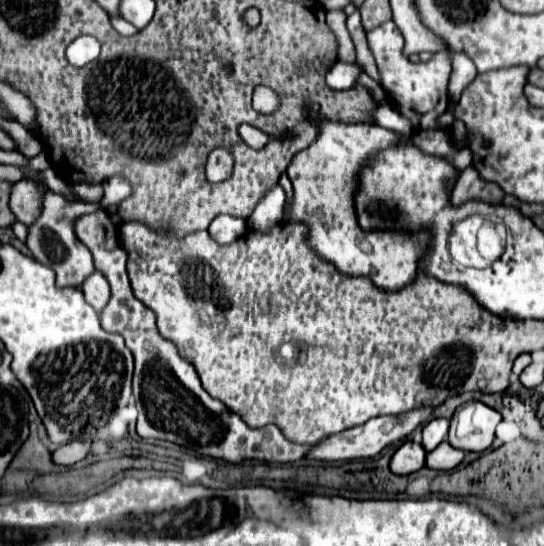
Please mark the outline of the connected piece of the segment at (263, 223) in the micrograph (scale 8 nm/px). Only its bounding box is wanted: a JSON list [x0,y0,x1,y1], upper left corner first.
[247,184,287,230]

